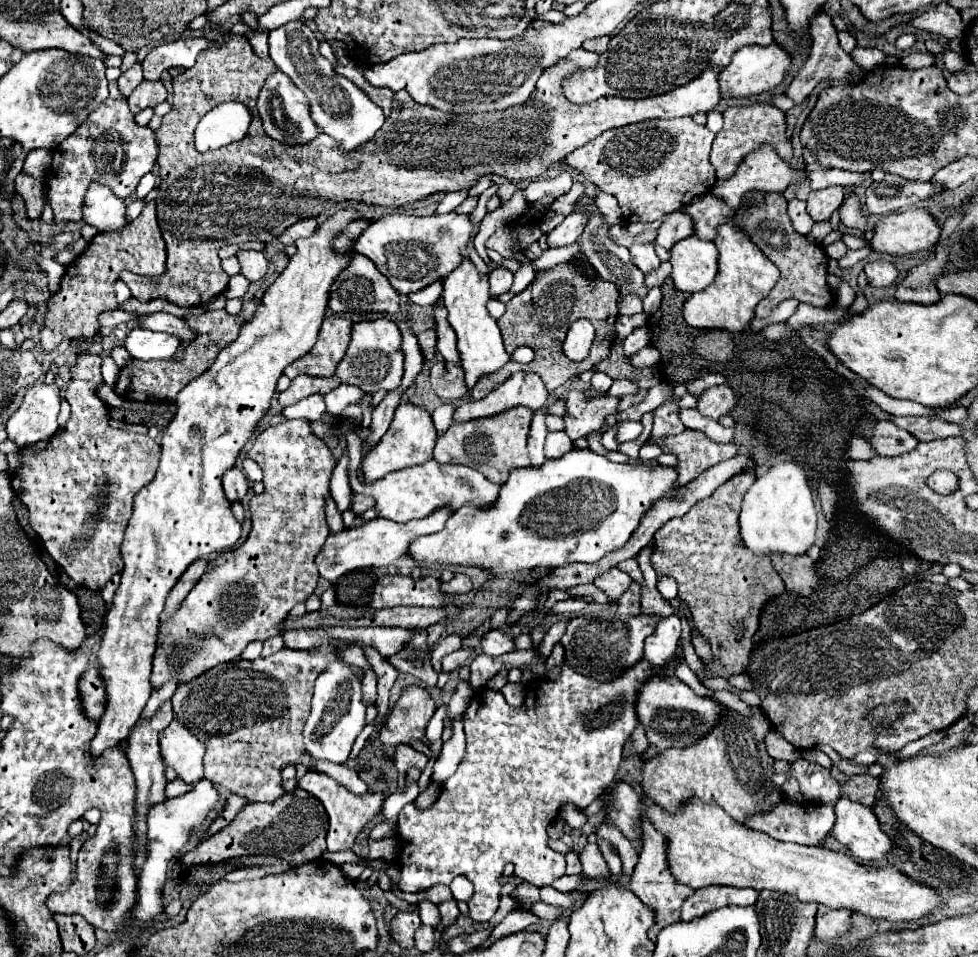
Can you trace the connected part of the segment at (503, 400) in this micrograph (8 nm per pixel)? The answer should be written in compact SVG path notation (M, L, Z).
M519 372L513 378L509 378L505 384L501 384L497 390L493 390L487 398L463 402L455 410L453 420L469 422L477 418L491 418L515 406L525 406L537 412L545 404L547 404L547 394L543 380L537 374Z

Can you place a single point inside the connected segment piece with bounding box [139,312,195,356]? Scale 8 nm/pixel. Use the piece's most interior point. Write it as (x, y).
(162, 321)

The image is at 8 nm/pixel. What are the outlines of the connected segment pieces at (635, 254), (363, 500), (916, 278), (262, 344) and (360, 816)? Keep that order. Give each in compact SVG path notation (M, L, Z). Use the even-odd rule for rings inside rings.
M633 244L629 248L631 252L631 260L645 272L649 274L653 268L657 268L661 262L655 254L655 244Z
M353 494L351 496L351 506L349 510L355 514L355 516L361 516L365 510L373 508L375 506L375 500L371 496L363 496L363 494Z
M937 248L935 258L907 272L905 280L899 284L895 292L895 298L899 302L911 302L911 304L925 304L925 306L937 304L941 300L941 294L935 288L933 280L945 270L945 262L947 262L947 248Z
M341 210L325 220L325 224L313 236L297 240L295 258L291 258L281 276L267 288L253 318L241 326L237 340L225 346L219 352L215 364L205 374L189 382L177 396L177 414L167 426L161 440L161 462L157 474L145 488L135 494L135 510L121 544L121 558L125 566L113 604L105 614L105 632L101 648L97 652L107 704L103 716L99 718L97 734L91 740L89 752L93 760L97 760L107 748L119 746L129 736L151 696L151 658L155 652L159 614L169 590L175 586L175 582L191 562L207 554L221 554L231 550L241 536L241 524L231 512L231 502L225 498L221 478L231 466L235 466L239 452L257 432L263 416L271 410L271 398L275 394L279 376L283 376L283 370L313 348L321 322L325 318L331 282L335 282L339 270L343 270L343 266L347 266L347 262L351 260L351 254L345 254L345 258L339 258L339 254L331 254L331 238L335 238L335 234L355 218L359 218L355 210Z
M307 772L299 780L299 788L307 790L311 796L321 800L321 804L325 806L325 812L329 816L327 850L331 850L331 852L335 852L335 850L351 850L353 844L355 844L355 838L359 836L359 832L365 826L371 824L371 820L381 812L383 802L385 802L383 792L367 792L363 796L355 796L355 794L347 792L343 786L339 786L333 778L329 778L327 774L321 774L321 772Z

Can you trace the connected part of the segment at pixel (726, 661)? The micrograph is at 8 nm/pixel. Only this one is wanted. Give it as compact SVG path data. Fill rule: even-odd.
M747 470L743 474L733 476L727 480L723 486L719 486L709 498L699 500L685 516L681 518L671 518L665 526L661 526L655 532L655 544L653 544L653 554L651 554L651 564L657 572L657 578L669 576L675 578L679 594L677 598L687 604L695 632L705 638L711 646L713 660L711 664L705 664L705 676L719 676L729 680L735 674L743 674L749 666L749 652L751 652L751 638L759 628L759 616L763 606L785 592L785 586L777 572L771 566L769 558L759 558L743 546L743 540L739 538L739 510L741 510L741 500L749 486L755 482L753 470Z

